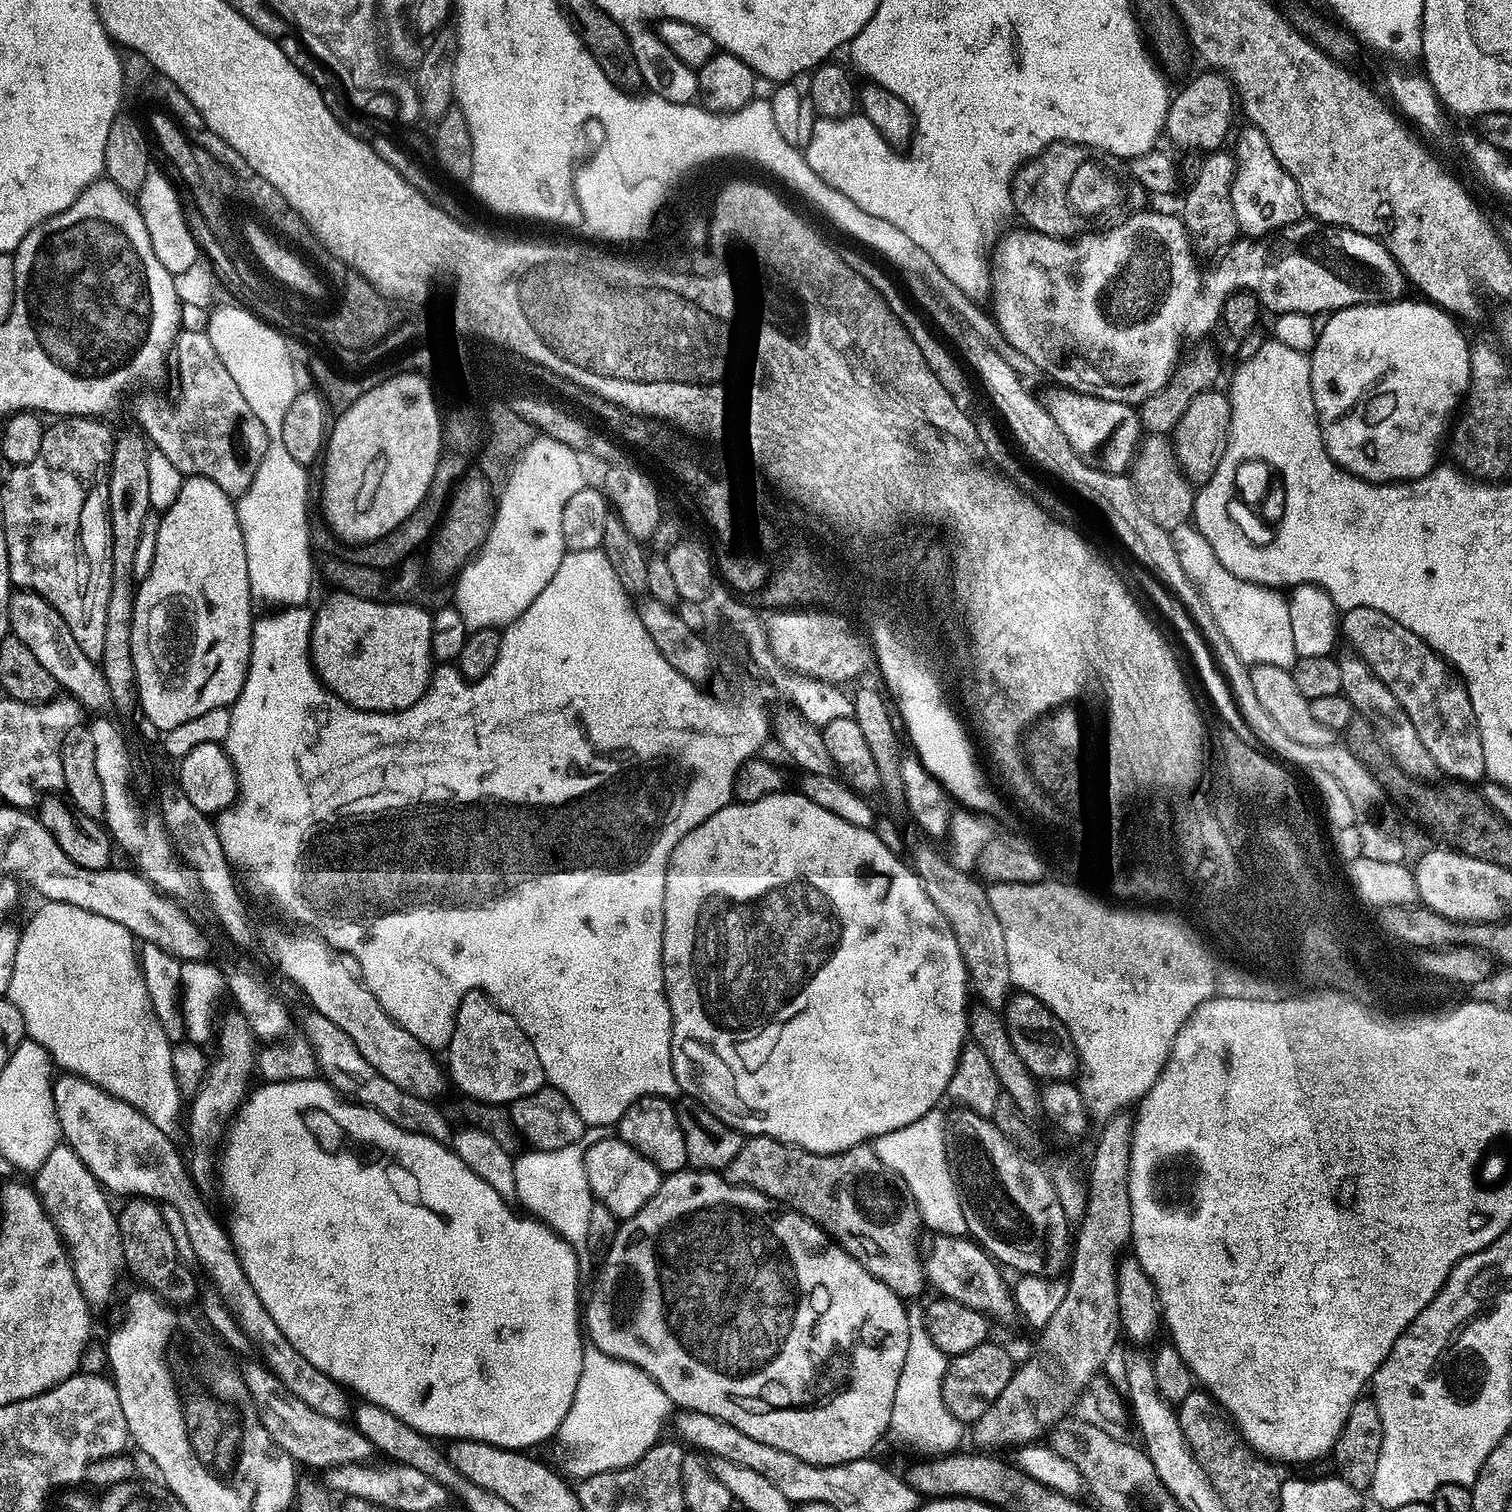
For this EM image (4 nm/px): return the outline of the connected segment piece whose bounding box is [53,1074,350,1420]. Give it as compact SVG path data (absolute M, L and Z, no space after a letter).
M64 1074L61 1077L61 1080L59 1077L55 1081L53 1096L56 1099L56 1113L60 1122L60 1135L63 1143L76 1152L78 1158L87 1166L90 1174L109 1193L117 1192L118 1195L124 1196L123 1198L136 1197L155 1200L161 1205L172 1204L174 1210L178 1210L178 1214L182 1214L182 1223L186 1226L190 1237L190 1246L194 1246L196 1264L199 1267L204 1267L205 1274L212 1279L212 1284L216 1287L213 1288L215 1295L219 1296L220 1302L227 1306L228 1313L234 1317L236 1324L244 1332L247 1343L253 1344L260 1351L261 1358L259 1359L263 1361L269 1371L281 1380L291 1394L300 1398L302 1402L306 1402L310 1409L316 1410L328 1418L344 1420L348 1416L346 1414L348 1399L350 1399L349 1393L341 1384L334 1382L334 1378L322 1374L322 1370L318 1370L318 1366L306 1362L306 1358L302 1358L302 1354L298 1354L298 1350L294 1350L294 1346L286 1338L286 1334L282 1334L282 1330L278 1330L274 1318L270 1318L270 1310L266 1310L266 1306L262 1306L262 1298L258 1298L258 1293L255 1292L250 1278L246 1278L246 1270L242 1270L242 1262L232 1248L232 1237L228 1235L227 1227L221 1221L220 1224L216 1221L216 1216L208 1209L203 1194L196 1189L196 1184L192 1181L192 1176L188 1173L188 1168L184 1165L179 1150L176 1149L175 1143L177 1141L173 1137L167 1136L162 1130L158 1130L158 1126L154 1126L154 1122L150 1122L150 1118L146 1118L137 1108L114 1098L106 1090L85 1080L83 1076Z

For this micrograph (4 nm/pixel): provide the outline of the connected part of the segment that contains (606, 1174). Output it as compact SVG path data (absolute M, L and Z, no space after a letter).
M619 1138L594 1142L594 1146L586 1150L584 1161L586 1178L590 1182L593 1197L621 1221L629 1220L634 1214L638 1214L638 1210L642 1210L642 1206L646 1206L646 1202L654 1198L662 1179L662 1174L654 1166L654 1162L638 1154L638 1150L634 1150Z

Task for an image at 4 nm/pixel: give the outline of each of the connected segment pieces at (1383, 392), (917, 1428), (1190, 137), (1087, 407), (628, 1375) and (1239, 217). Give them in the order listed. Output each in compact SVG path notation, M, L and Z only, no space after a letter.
M1416 300L1339 308L1325 319L1328 321L1319 329L1310 353L1310 390L1320 417L1324 449L1339 468L1372 484L1417 480L1437 467L1440 443L1445 443L1454 413L1468 391L1470 340L1443 308Z
M909 1311L910 1346L906 1346L906 1362L902 1374L898 1374L898 1390L894 1390L894 1410L890 1410L888 1427L904 1444L925 1457L943 1456L955 1452L966 1440L966 1428L961 1420L954 1418L942 1402L942 1378L948 1369L949 1357L945 1356L930 1338L919 1311Z
M1204 70L1201 76L1196 76L1180 93L1171 97L1164 123L1164 132L1178 147L1183 150L1195 150L1207 154L1223 149L1224 139L1228 136L1228 127L1232 124L1232 104L1234 108L1234 89L1227 76L1215 71Z
M1052 386L1048 397L1042 403L1048 413L1058 422L1066 442L1092 468L1099 468L1110 474L1124 474L1129 471L1138 445L1142 440L1142 425L1139 411L1131 404L1110 402L1090 392L1075 392L1072 388Z
M588 1342L582 1354L578 1390L574 1390L574 1402L570 1410L566 1410L566 1418L562 1418L558 1438L573 1448L576 1457L572 1460L572 1468L576 1472L591 1474L629 1468L661 1439L660 1431L667 1420L669 1423L673 1412L672 1400L652 1377L635 1364L615 1360Z
M1244 126L1240 137L1236 140L1234 155L1236 157L1236 173L1232 179L1232 201L1234 202L1236 227L1245 237L1263 238L1288 224L1296 223L1305 215L1304 204L1300 201L1300 191L1294 178L1280 165L1278 158L1274 156L1274 150L1270 150L1270 142L1266 142L1262 130Z

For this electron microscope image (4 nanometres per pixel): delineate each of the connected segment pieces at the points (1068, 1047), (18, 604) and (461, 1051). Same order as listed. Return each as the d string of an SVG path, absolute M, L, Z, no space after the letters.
M1017 991L1007 997L1002 1015L1010 1042L1014 1042L1014 1050L1018 1050L1018 1058L1026 1062L1033 1076L1046 1082L1068 1082L1077 1075L1078 1057L1074 1042L1063 1022L1042 1001L1028 992Z
M31 589L13 591L8 598L8 622L11 635L33 651L34 658L53 675L57 685L79 701L81 707L88 711L107 709L111 705L109 686L99 665L84 655L64 619L50 606L48 600Z
M480 990L468 991L463 996L458 1014L456 1015L454 1034L452 1035L451 1042L446 1049L446 1055L448 1055L448 1060L450 1062L450 1066L448 1064L448 1074L453 1085L455 1086L456 1084L464 1092L463 1095L465 1097L478 1101L486 1101L487 1104L498 1104L501 1106L509 1105L520 1097L532 1096L538 1091L538 1089L542 1088L546 1082L544 1078L544 1064L541 1062L538 1052L534 1050L533 1043L530 1042L529 1036L525 1034L520 1026L518 1026L517 1020L514 1019L512 1015L506 1014L504 1010L493 1003L493 1001Z

